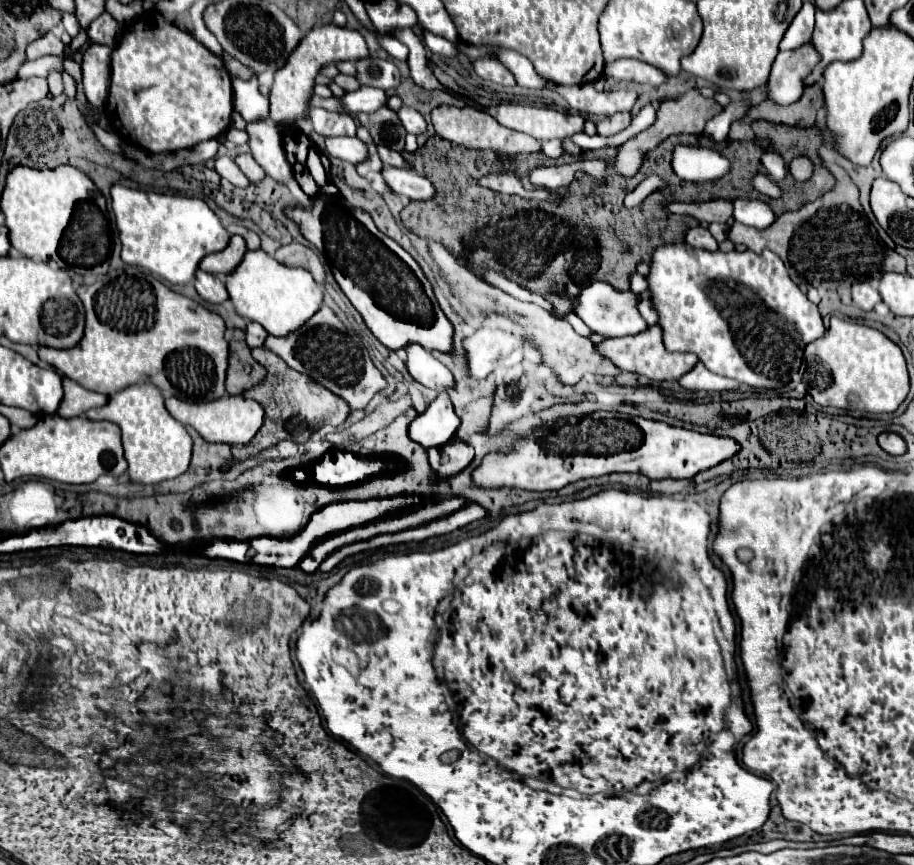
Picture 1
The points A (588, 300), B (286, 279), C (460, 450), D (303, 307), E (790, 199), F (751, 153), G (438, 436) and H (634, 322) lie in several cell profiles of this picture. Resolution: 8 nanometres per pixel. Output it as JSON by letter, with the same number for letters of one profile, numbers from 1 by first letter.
{"A":1,"B":2,"C":3,"D":2,"E":4,"F":4,"G":5,"H":1}

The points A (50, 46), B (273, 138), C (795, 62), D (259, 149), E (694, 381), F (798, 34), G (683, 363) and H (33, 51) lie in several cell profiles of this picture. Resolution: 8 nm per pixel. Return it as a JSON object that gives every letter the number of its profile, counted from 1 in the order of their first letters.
{"A":1,"B":2,"C":3,"D":2,"E":4,"F":5,"G":6,"H":1}

